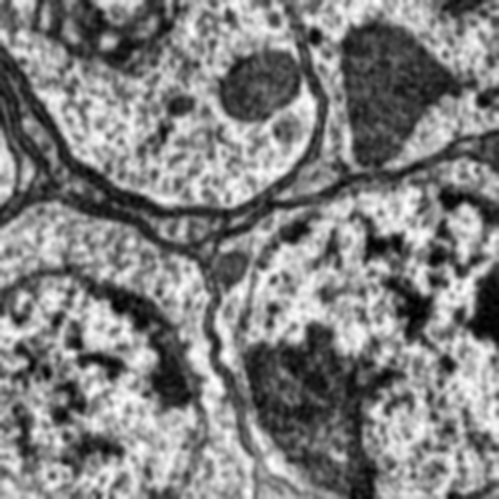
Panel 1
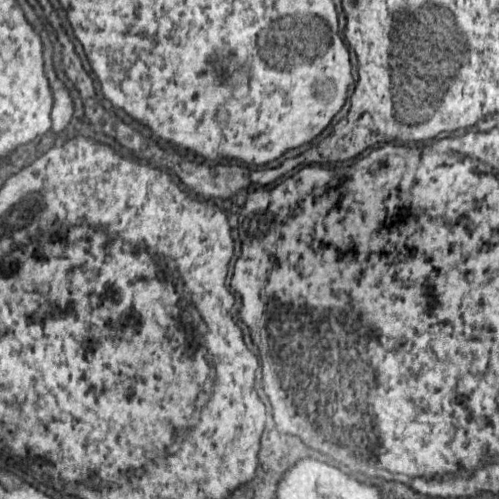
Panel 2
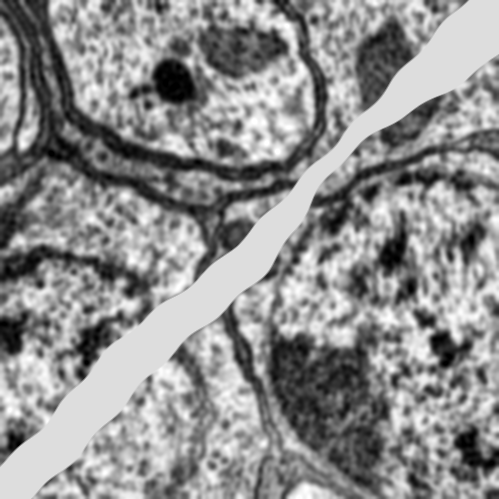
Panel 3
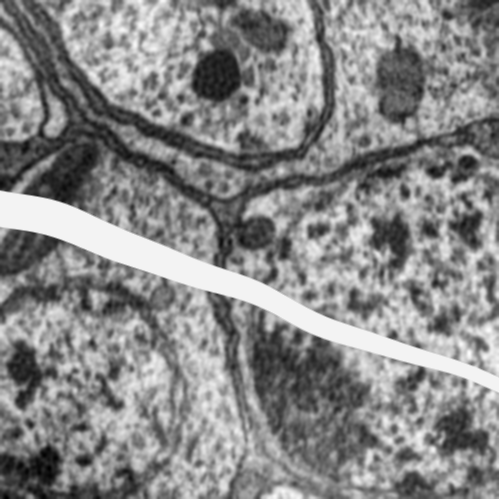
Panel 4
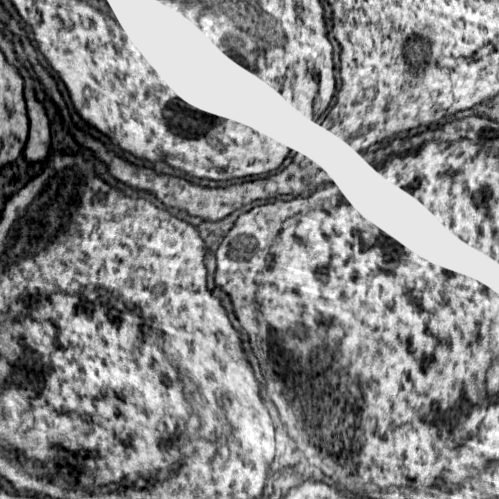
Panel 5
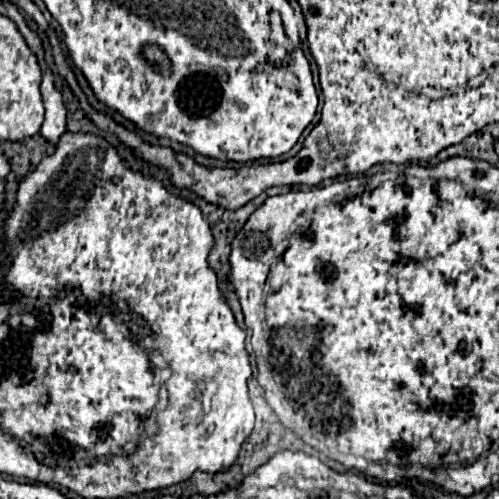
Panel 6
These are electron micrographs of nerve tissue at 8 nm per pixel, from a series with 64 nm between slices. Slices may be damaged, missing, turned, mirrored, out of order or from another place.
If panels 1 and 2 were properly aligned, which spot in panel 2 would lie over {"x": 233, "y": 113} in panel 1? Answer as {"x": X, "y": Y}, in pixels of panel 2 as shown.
{"x": 268, "y": 71}

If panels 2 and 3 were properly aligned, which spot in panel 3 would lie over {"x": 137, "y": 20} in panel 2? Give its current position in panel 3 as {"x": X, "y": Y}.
{"x": 99, "y": 22}

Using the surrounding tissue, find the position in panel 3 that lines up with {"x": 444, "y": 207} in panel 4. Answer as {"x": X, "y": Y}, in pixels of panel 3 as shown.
{"x": 451, "y": 218}

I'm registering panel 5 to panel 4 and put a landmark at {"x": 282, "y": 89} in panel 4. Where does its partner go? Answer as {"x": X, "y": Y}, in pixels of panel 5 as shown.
{"x": 290, "y": 92}

